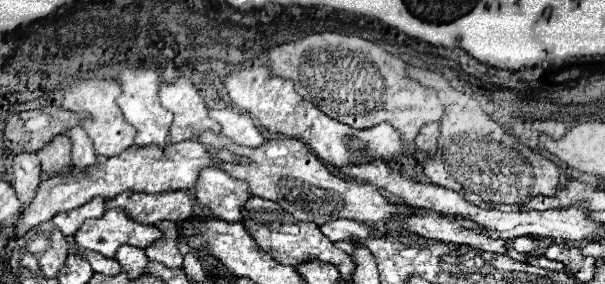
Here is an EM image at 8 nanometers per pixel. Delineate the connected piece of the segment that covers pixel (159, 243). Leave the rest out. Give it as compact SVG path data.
M159 222L157 228L163 230L163 240L155 240L149 248L145 248L145 254L149 260L157 260L169 268L181 268L183 266L183 254L179 252L177 244L177 224L175 222Z

